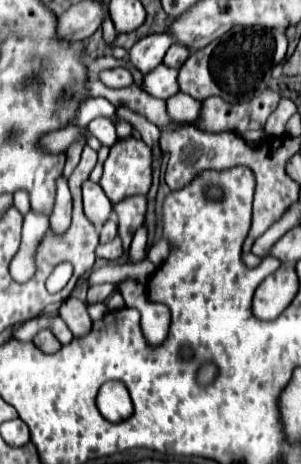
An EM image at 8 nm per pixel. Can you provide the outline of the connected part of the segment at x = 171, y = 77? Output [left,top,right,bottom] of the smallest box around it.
[141,65,179,99]

